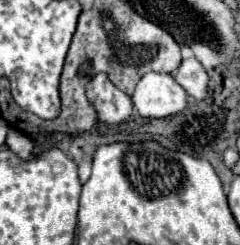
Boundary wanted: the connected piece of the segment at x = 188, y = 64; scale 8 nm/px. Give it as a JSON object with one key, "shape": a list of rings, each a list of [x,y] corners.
{"shape":[[[194,57],[182,61],[180,69],[174,73],[174,79],[196,101],[202,101],[208,95],[208,81],[210,81],[210,77],[208,77],[206,69],[200,65],[200,61],[194,59]]]}

